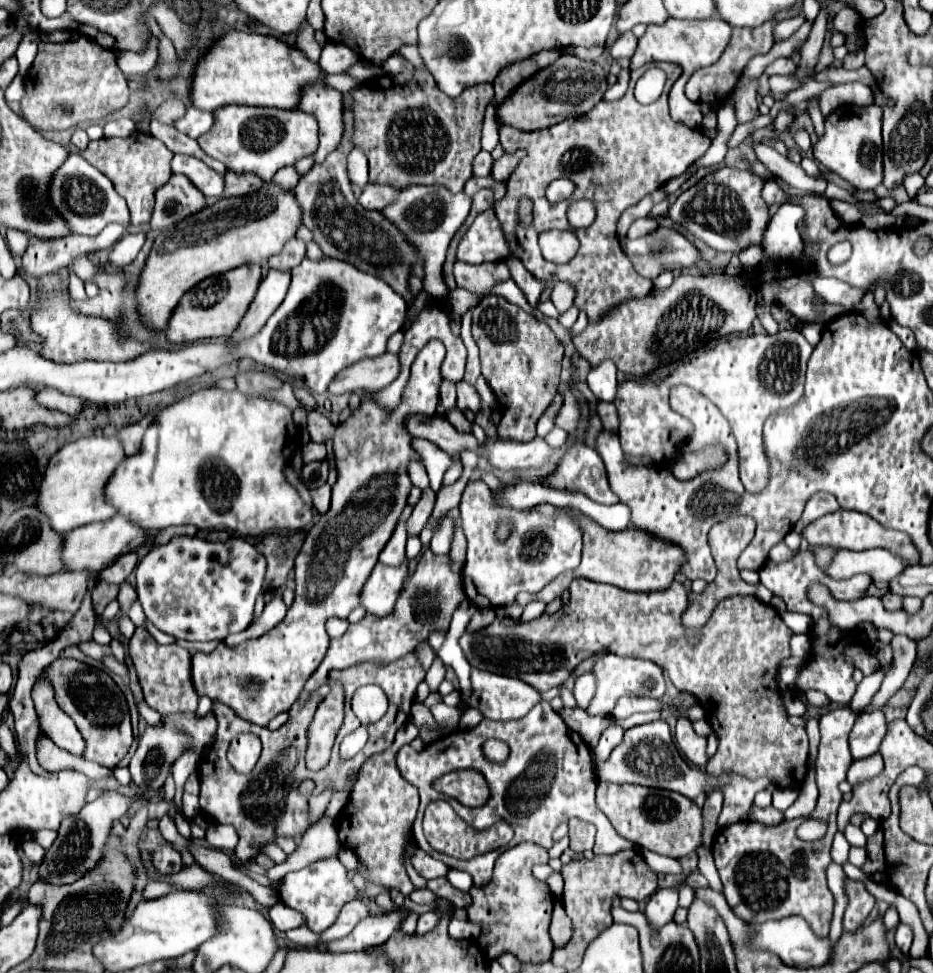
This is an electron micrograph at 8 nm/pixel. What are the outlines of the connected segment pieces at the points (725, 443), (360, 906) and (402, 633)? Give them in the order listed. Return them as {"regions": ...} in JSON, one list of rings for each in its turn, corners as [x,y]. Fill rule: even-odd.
{"regions":[[[[675,386],[671,388],[669,404],[677,414],[691,420],[695,426],[695,432],[689,438],[687,446],[697,444],[695,450],[701,450],[713,444],[721,444],[727,452],[733,452],[737,448],[735,438],[729,430],[729,422],[725,422],[717,406],[709,402],[709,398],[705,398],[703,394],[687,386]]],[[[361,900],[347,902],[341,908],[341,914],[339,914],[337,922],[327,932],[321,934],[321,942],[329,942],[329,940],[337,940],[337,938],[347,936],[363,916],[367,916],[367,906]]],[[[425,550],[419,558],[419,564],[413,572],[413,576],[405,582],[403,586],[403,592],[397,600],[397,606],[395,606],[395,612],[389,616],[389,618],[377,618],[377,616],[371,616],[367,614],[361,622],[357,624],[351,624],[349,630],[341,636],[341,638],[335,638],[331,640],[331,648],[325,656],[325,660],[321,662],[321,666],[313,672],[313,676],[310,676],[309,680],[305,683],[303,690],[310,693],[325,684],[328,684],[328,673],[331,668],[349,668],[349,666],[355,666],[355,664],[363,664],[363,662],[369,662],[369,664],[389,664],[389,662],[395,662],[399,658],[405,658],[407,654],[411,654],[415,650],[415,646],[419,642],[425,642],[429,638],[429,634],[433,630],[447,630],[449,628],[449,622],[451,622],[451,616],[453,612],[459,608],[459,604],[465,600],[465,594],[463,594],[463,588],[461,588],[461,574],[453,572],[451,568],[451,560],[449,556],[437,556],[433,554],[431,550]]]]}

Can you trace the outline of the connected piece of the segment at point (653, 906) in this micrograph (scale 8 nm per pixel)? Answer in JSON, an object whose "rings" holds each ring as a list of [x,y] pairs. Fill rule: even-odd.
{"rings":[[[665,888],[665,890],[655,892],[649,898],[643,914],[647,918],[647,924],[653,930],[659,930],[673,920],[675,910],[677,910],[677,890],[675,888]]]}

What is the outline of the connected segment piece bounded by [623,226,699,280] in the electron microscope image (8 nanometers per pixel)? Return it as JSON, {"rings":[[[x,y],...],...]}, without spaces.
{"rings":[[[659,228],[639,240],[625,240],[625,254],[645,278],[657,278],[663,270],[691,266],[699,260],[697,248],[671,228]]]}

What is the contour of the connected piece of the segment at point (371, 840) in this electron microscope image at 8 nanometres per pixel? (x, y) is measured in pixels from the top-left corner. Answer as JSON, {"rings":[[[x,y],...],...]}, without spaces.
{"rings":[[[413,722],[403,724],[395,734],[393,746],[389,746],[385,752],[371,756],[363,764],[349,802],[335,818],[335,828],[339,834],[341,846],[351,850],[359,858],[359,862],[365,866],[363,878],[369,880],[371,884],[399,890],[405,896],[415,890],[405,872],[405,866],[401,864],[401,858],[407,848],[405,832],[411,828],[419,808],[419,792],[413,784],[403,780],[403,776],[399,774],[395,764],[395,754],[401,746],[409,744],[417,736],[419,736],[419,730]]]}

